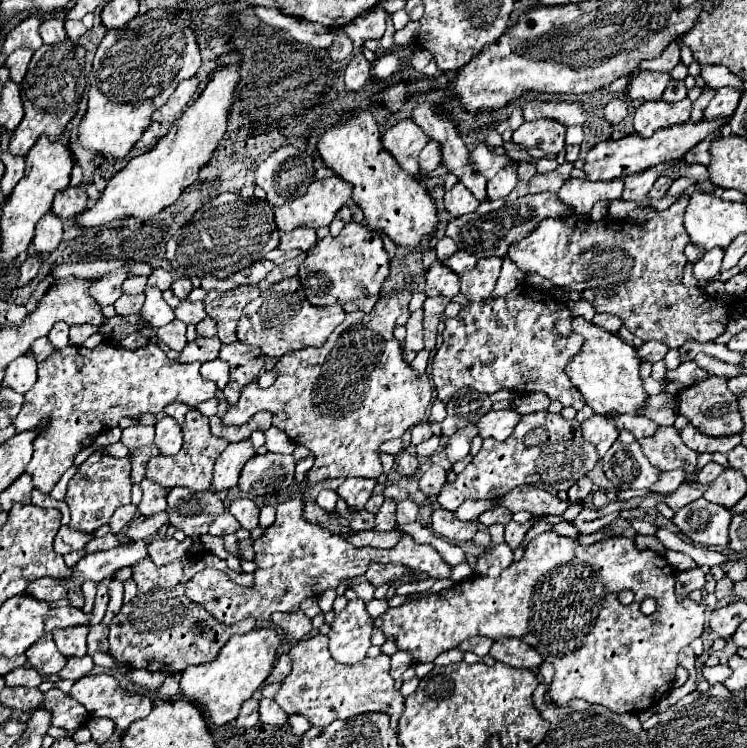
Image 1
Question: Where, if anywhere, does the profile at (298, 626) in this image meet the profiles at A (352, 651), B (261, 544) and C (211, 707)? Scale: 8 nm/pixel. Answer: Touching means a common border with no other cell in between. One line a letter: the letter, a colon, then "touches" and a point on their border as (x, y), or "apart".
A: apart
B: touches (284, 612)
C: touches (279, 630)

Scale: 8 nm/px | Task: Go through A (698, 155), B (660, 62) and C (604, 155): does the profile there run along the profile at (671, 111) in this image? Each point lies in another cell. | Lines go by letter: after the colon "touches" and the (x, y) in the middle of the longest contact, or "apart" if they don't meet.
A: apart
B: apart
C: touches (661, 128)

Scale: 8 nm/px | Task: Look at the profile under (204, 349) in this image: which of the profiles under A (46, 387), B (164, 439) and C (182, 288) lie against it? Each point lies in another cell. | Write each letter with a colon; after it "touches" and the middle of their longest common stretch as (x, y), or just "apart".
A: touches (189, 363)
B: apart
C: apart

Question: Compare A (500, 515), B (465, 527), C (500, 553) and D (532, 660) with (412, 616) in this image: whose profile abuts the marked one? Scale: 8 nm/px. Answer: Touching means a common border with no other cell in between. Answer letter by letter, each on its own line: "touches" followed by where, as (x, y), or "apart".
A: apart
B: apart
C: touches (496, 576)
D: touches (525, 642)

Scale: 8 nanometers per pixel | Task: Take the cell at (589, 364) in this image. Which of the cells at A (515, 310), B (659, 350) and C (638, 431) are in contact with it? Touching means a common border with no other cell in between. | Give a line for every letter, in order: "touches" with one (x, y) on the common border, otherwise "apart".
A: touches (569, 361)
B: touches (637, 355)
C: touches (621, 413)

